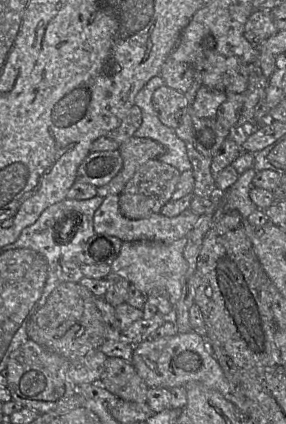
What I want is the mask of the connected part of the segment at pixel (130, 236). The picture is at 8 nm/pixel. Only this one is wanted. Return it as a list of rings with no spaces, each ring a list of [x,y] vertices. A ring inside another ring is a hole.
[[[110,195],[104,198],[103,203],[95,212],[94,229],[97,234],[115,236],[123,242],[173,242],[186,237],[200,219],[200,215],[195,214],[191,209],[187,209],[175,217],[167,217],[162,213],[156,213],[148,218],[132,220],[122,215],[119,207],[119,195]]]

